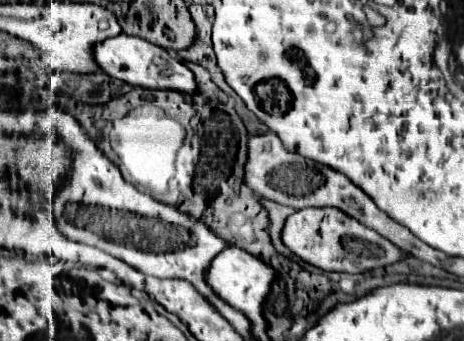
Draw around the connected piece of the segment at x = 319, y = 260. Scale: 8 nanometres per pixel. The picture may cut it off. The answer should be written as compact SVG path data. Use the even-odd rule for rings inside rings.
M337 207L321 209L301 209L293 213L283 229L283 243L299 255L303 261L321 267L323 271L343 271L343 273L363 273L377 267L393 265L407 257L405 251L397 249L389 239L381 237L373 229L361 225Z

